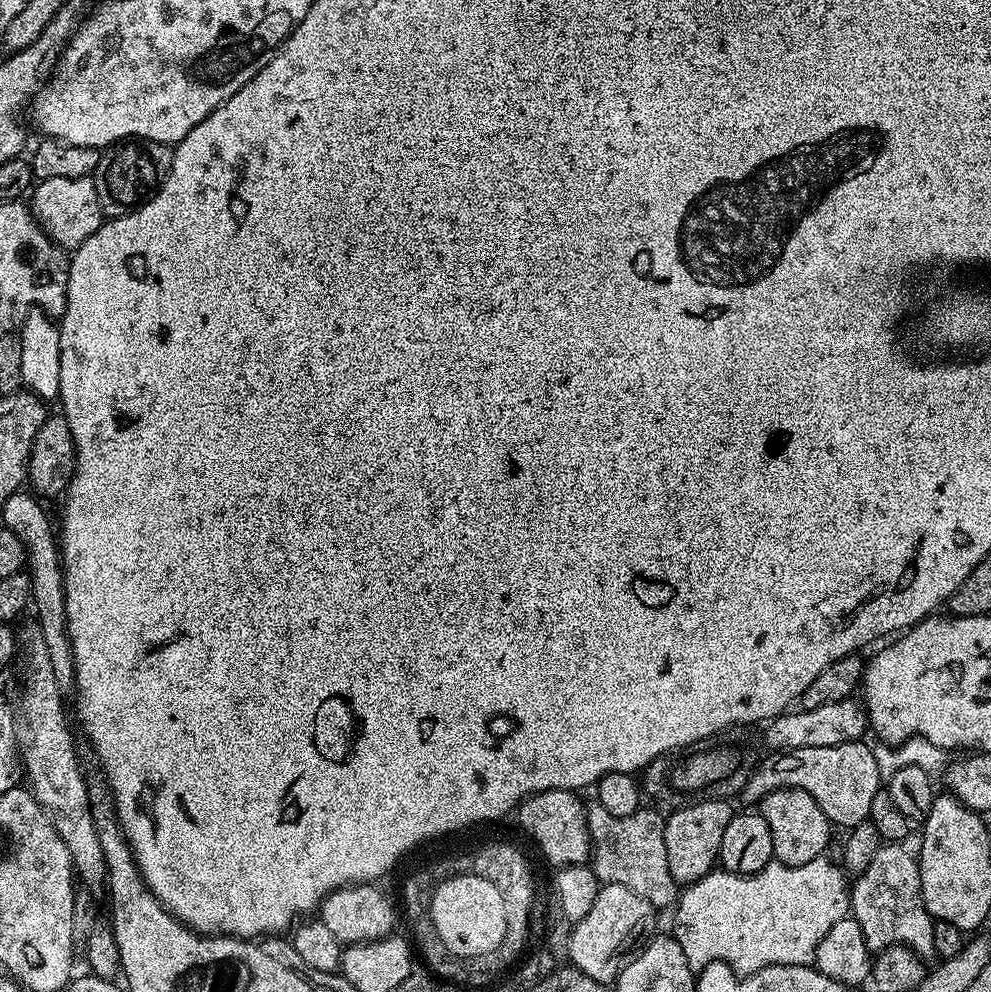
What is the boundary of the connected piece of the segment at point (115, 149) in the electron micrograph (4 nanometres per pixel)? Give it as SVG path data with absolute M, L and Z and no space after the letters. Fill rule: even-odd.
M125 138L108 145L100 154L100 161L94 173L98 202L105 217L124 216L132 209L140 207L155 193L172 165L172 148L153 140Z

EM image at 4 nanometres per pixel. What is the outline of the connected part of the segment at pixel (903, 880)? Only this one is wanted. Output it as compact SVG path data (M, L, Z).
M900 842L885 843L876 851L874 858L870 858L870 866L866 866L866 870L855 877L856 885L853 883L850 888L850 916L858 922L865 936L865 945L873 953L895 944L905 944L917 956L928 958L933 955L934 921L920 897L920 865L917 857L913 853L911 856L904 847Z

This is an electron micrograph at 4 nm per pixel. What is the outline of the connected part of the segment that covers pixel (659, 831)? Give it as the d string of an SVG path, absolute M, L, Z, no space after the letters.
M595 802L587 805L588 833L592 839L592 855L590 857L590 867L596 871L596 877L601 884L617 884L626 886L626 890L634 890L646 902L650 902L653 908L663 910L671 909L678 899L678 885L676 879L670 874L670 862L666 858L666 838L664 837L663 815L659 816L655 812L655 807L641 806L634 814L626 818L618 818L614 814L609 814L601 804Z

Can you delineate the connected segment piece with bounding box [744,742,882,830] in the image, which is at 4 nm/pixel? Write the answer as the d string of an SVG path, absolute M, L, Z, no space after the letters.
M853 742L842 746L814 746L789 752L772 752L753 770L744 784L744 796L749 805L759 805L760 799L774 790L797 788L806 790L822 806L826 818L833 825L847 830L868 819L870 802L874 794L882 790L875 751L864 742Z

